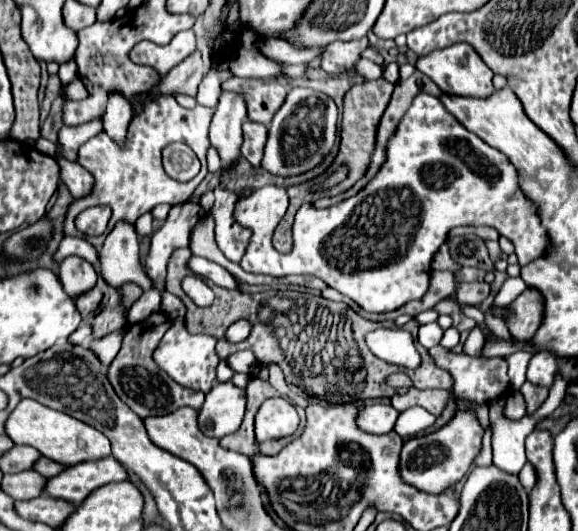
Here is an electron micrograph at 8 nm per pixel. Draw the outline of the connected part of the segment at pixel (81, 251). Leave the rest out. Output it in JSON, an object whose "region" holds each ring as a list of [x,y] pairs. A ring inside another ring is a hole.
{"region":[[[65,237],[55,253],[55,261],[61,263],[65,257],[69,255],[79,255],[83,259],[87,259],[91,265],[93,265],[93,259],[97,255],[97,249],[83,237]]]}

